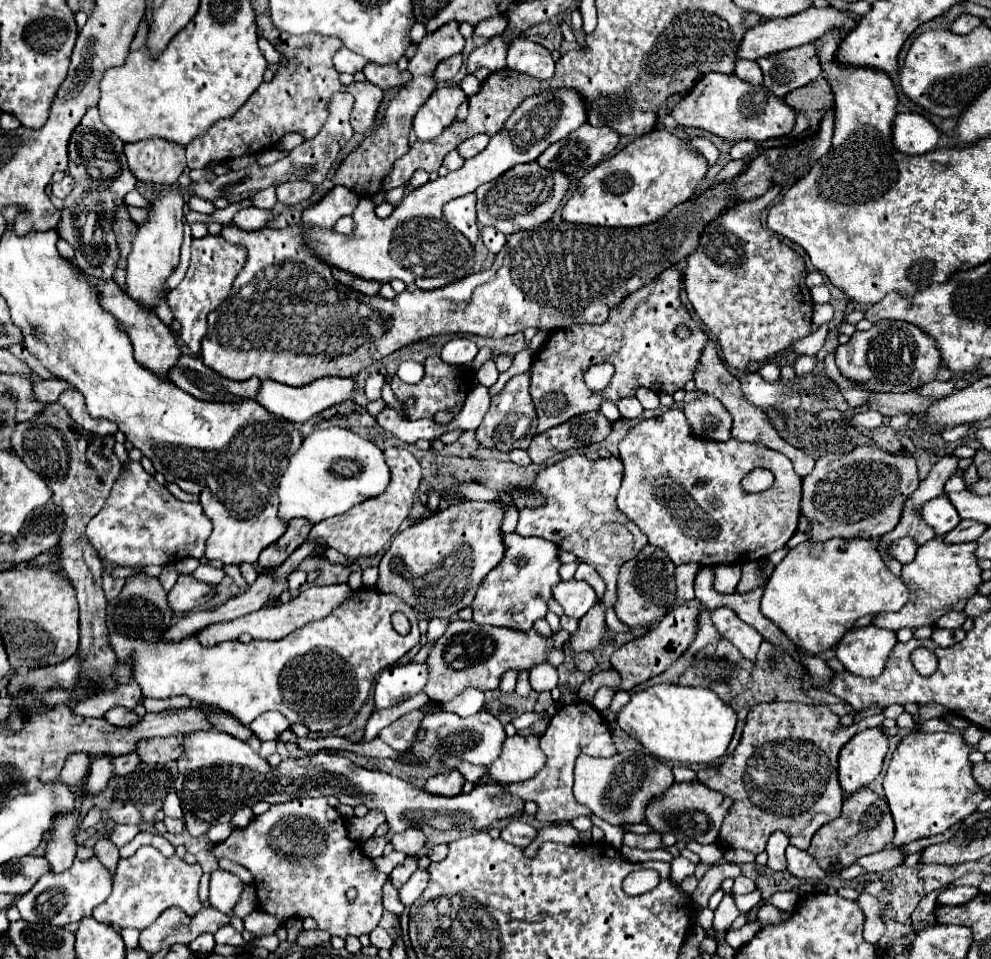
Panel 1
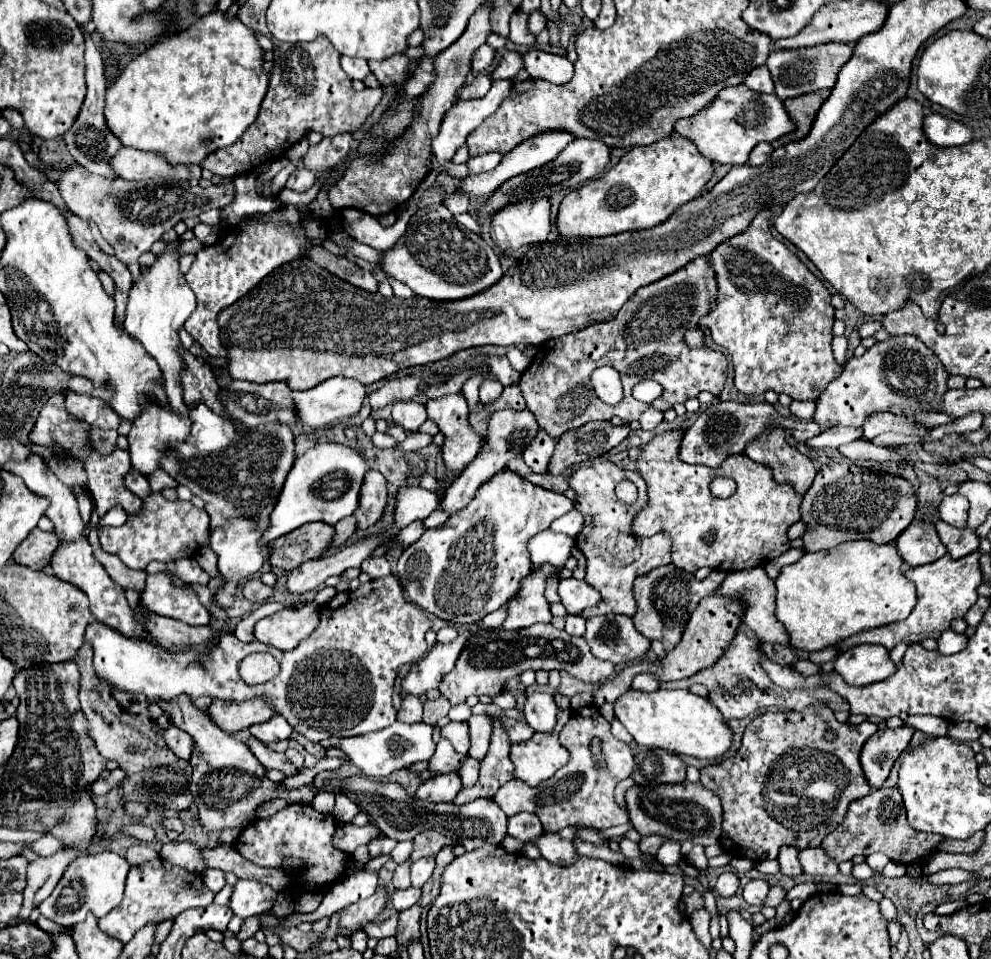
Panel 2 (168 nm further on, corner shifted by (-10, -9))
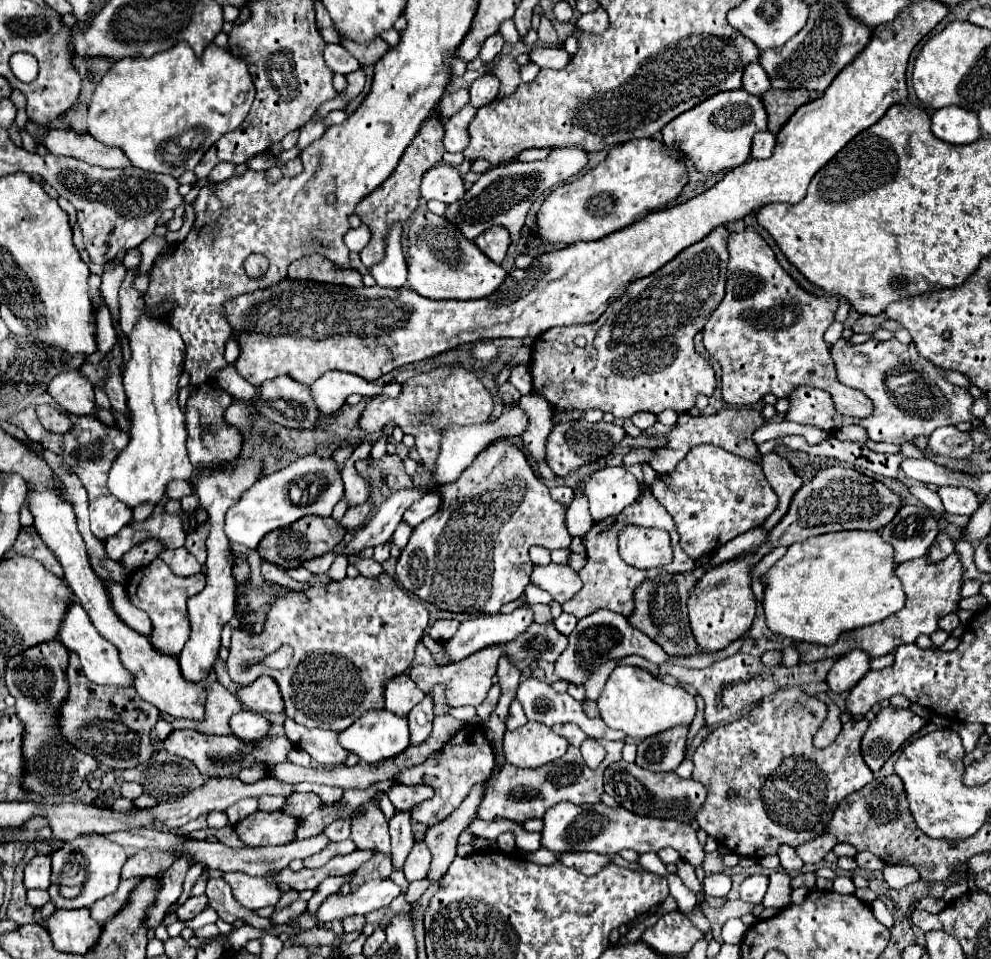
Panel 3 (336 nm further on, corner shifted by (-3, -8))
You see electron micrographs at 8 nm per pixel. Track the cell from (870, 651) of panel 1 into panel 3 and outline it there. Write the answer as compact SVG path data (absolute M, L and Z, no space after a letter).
M860 649L842 655L826 677L826 685L834 693L850 691L870 671L870 657Z

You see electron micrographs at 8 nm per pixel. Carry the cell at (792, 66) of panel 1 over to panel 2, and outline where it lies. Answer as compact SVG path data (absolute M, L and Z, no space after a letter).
M827 42L827 44L795 48L795 50L773 50L769 54L767 68L775 82L775 94L781 100L787 100L817 90L831 90L835 86L839 70L845 66L845 62L851 56L853 56L853 46L841 42Z

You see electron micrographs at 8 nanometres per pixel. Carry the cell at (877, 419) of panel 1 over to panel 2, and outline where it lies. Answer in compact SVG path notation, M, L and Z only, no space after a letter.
M837 426L837 428L829 428L813 438L809 438L805 444L811 448L839 448L845 442L857 440L863 436L863 430L855 430L855 428L845 428L845 426Z

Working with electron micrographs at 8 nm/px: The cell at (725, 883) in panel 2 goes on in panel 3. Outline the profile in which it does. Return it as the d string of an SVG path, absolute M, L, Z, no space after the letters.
M726 873L710 875L702 881L706 897L726 897L730 891L730 877Z

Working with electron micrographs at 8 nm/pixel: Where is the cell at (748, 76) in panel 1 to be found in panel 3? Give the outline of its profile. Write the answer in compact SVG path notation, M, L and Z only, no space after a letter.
M750 63L750 65L744 69L742 89L748 91L748 93L752 93L752 95L758 95L758 97L762 97L762 95L770 89L768 75L766 75L766 71L764 71L758 63Z

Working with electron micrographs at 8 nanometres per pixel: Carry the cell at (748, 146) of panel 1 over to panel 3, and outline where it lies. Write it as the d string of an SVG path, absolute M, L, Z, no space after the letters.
M770 131L756 133L756 137L752 141L750 157L752 159L768 159L772 155L772 151L774 151L774 145L776 145L776 137Z

